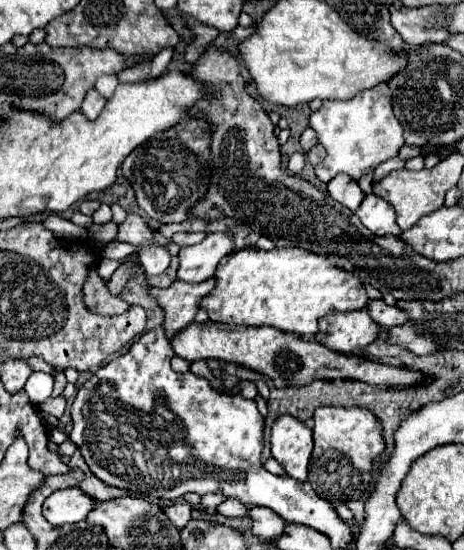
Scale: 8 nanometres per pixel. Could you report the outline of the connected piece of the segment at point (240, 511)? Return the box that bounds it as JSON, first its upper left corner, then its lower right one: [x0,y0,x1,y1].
[217,498,247,516]

